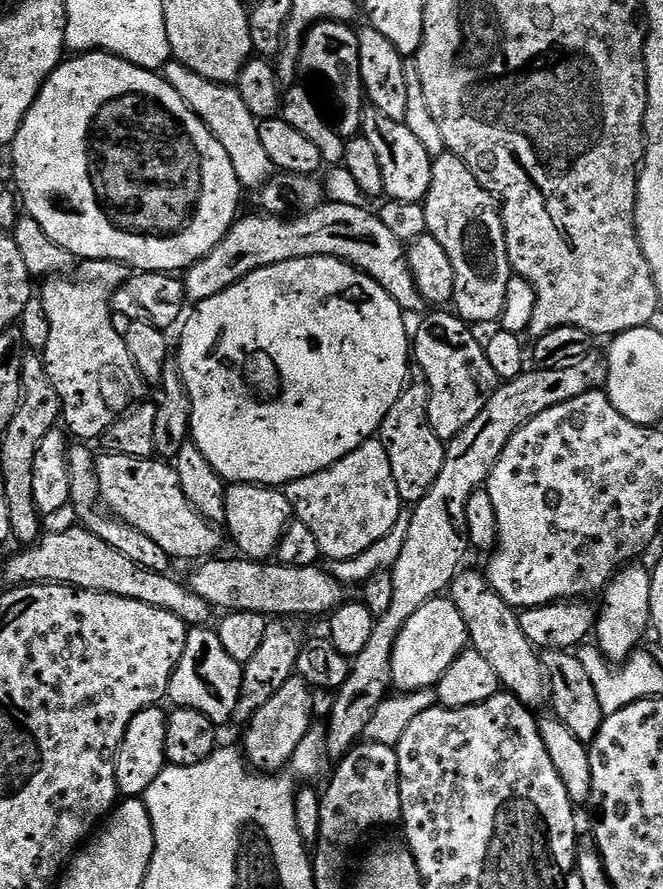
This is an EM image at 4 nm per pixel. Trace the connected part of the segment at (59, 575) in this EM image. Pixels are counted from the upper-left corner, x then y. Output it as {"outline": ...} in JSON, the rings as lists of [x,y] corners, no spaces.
{"outline":[[[75,526],[61,532],[45,531],[35,544],[21,547],[4,564],[4,580],[8,586],[25,584],[69,584],[71,588],[85,588],[95,592],[114,594],[138,602],[146,602],[158,610],[166,610],[189,626],[204,626],[214,614],[214,608],[189,588],[187,583],[175,580],[167,572],[156,573],[138,565],[131,558],[104,542],[90,530]]]}

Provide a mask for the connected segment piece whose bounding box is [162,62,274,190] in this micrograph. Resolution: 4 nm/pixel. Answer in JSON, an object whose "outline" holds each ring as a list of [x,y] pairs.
{"outline":[[[169,62],[162,69],[162,75],[165,82],[174,86],[178,94],[182,94],[182,98],[192,107],[194,114],[198,114],[203,124],[211,130],[214,138],[222,142],[226,154],[232,159],[234,174],[240,179],[241,189],[263,188],[272,179],[274,169],[270,162],[270,154],[266,154],[266,149],[258,138],[260,125],[254,118],[254,114],[246,110],[246,102],[242,102],[240,91],[231,84],[210,82],[210,78],[202,78],[202,74],[194,74],[194,70],[190,70],[185,64]]]}

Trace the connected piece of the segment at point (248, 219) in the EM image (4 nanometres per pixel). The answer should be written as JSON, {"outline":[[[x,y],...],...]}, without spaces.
{"outline":[[[325,202],[314,210],[301,212],[289,218],[284,214],[259,214],[260,216],[241,215],[232,229],[224,235],[222,242],[198,262],[194,262],[183,273],[184,294],[189,301],[199,302],[222,294],[242,278],[262,270],[266,266],[278,266],[278,262],[290,262],[298,258],[329,256],[344,260],[352,267],[364,272],[371,280],[378,282],[394,302],[405,313],[423,313],[426,303],[420,296],[410,274],[406,246],[386,226],[382,226],[375,211],[367,212],[367,207],[340,205]]]}

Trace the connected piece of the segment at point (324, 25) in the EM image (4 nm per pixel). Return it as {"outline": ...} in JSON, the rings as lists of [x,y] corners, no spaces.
{"outline":[[[323,20],[321,24],[314,25],[304,36],[304,45],[300,55],[300,66],[305,73],[313,72],[316,76],[321,76],[330,87],[336,91],[336,100],[344,107],[344,117],[338,120],[338,131],[341,136],[351,138],[361,131],[366,107],[366,97],[364,95],[364,83],[360,77],[360,63],[358,62],[358,38],[357,29],[352,24],[343,24],[337,20]]]}

